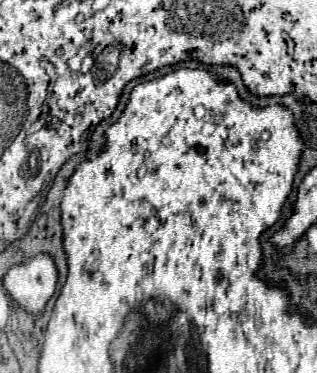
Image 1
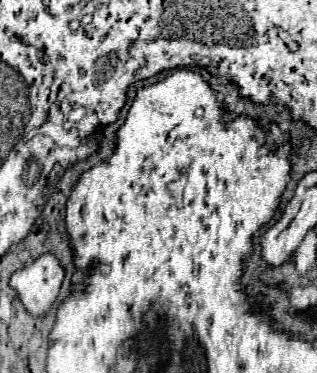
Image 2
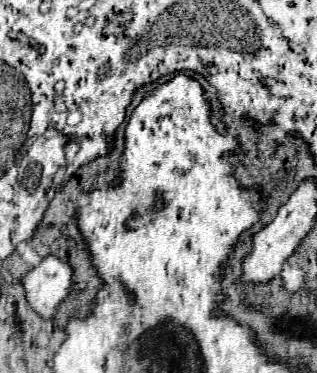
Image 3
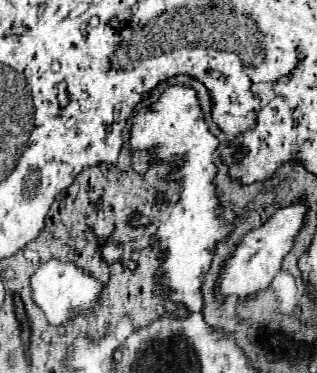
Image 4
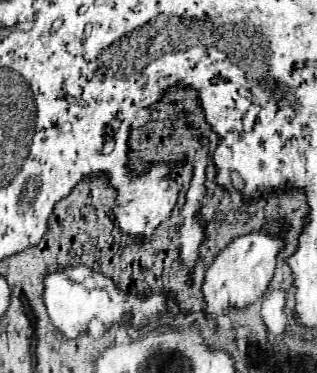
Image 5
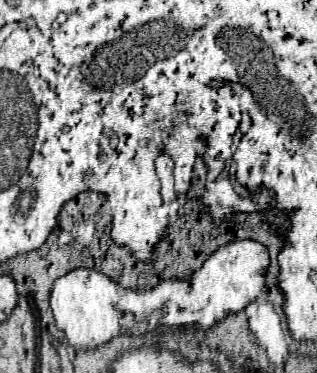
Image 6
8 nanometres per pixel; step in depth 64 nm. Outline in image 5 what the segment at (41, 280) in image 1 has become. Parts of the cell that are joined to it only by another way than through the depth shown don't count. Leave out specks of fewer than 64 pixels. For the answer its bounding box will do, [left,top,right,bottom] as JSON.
[44,266,180,340]

